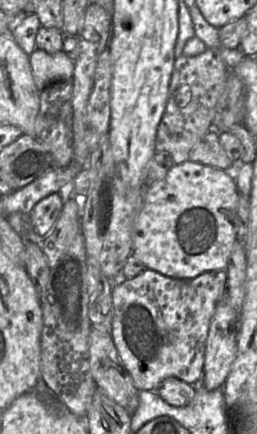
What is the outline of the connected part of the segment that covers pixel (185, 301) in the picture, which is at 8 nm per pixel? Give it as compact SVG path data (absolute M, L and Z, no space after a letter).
M146 269L112 288L111 336L135 387L156 391L169 377L189 385L201 383L206 340L219 300L226 295L225 270L207 271L192 279L176 279Z

